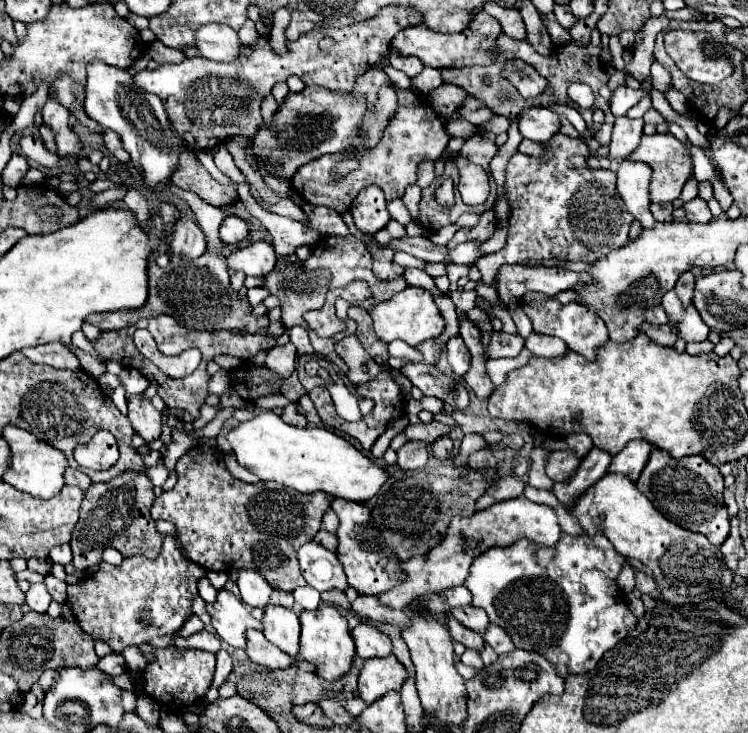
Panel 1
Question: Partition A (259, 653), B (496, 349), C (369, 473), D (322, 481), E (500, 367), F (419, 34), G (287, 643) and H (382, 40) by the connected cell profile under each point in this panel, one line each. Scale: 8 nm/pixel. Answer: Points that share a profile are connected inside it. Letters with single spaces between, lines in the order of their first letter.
A
B
C D
E
F
G
H

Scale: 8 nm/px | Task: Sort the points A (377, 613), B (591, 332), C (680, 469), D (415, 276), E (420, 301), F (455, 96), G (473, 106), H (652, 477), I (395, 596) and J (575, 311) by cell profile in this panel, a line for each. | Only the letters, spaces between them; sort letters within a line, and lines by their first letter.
A
B J
C H
D
E
F
G
I

